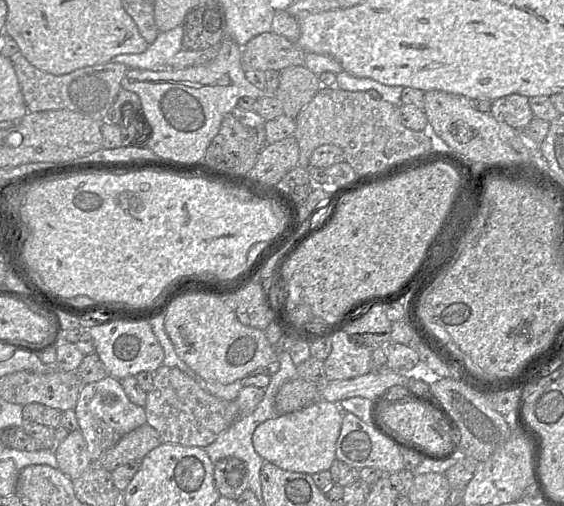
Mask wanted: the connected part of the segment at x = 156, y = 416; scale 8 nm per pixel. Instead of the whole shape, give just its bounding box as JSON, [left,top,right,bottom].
[144,365,265,448]

